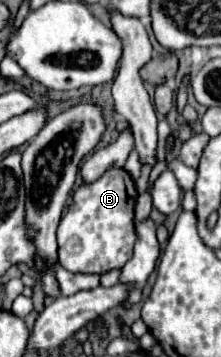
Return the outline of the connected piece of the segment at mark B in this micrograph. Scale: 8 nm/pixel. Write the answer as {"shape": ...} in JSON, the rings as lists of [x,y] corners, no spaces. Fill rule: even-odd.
{"shape":[[[108,169],[98,181],[86,185],[82,183],[74,195],[72,205],[68,207],[66,215],[58,227],[58,261],[64,269],[72,273],[106,273],[114,267],[122,267],[132,257],[132,247],[136,241],[134,231],[134,205],[136,205],[136,185],[132,177],[124,169]]]}

